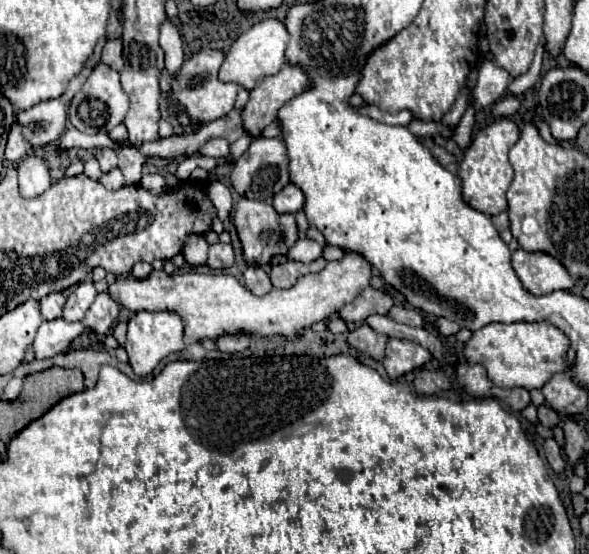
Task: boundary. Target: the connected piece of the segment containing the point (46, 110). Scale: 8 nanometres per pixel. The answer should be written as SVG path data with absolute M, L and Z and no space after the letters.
M106 36L101 38L101 42L95 46L95 52L83 64L83 70L69 82L63 96L59 96L57 100L47 100L43 104L37 104L37 106L17 114L17 120L23 126L23 134L33 144L33 148L53 144L53 142L57 142L61 138L61 134L65 132L69 100L83 86L83 82L91 74L93 66L101 60L99 56L101 56L101 48L105 46L105 42L107 42Z

